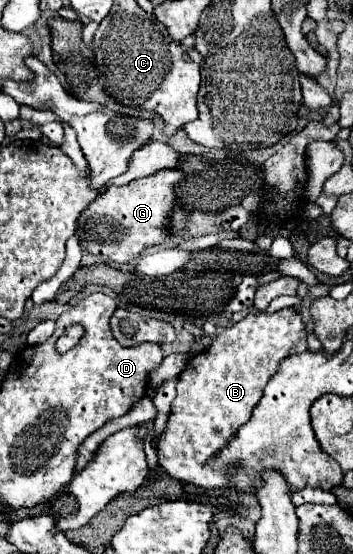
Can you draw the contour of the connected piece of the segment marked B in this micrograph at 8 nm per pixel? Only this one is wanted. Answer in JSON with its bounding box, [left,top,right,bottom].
[158,309,306,489]

